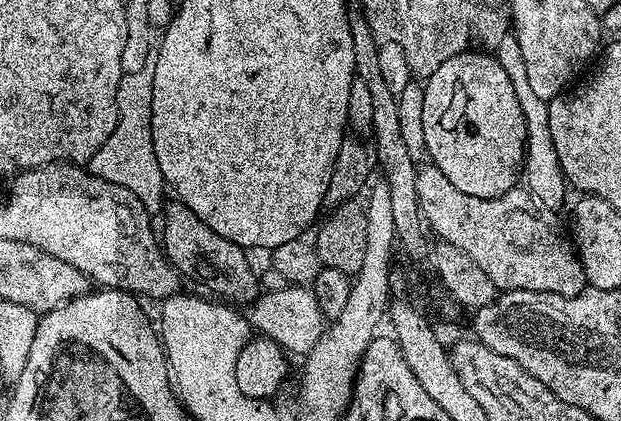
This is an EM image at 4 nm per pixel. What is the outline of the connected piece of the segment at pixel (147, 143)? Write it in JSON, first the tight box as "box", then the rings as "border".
{"box":[88,65,164,213],"border":[[[150,65],[140,69],[140,73],[122,76],[118,86],[118,124],[116,129],[112,129],[112,137],[108,137],[108,141],[104,141],[100,149],[96,149],[96,153],[90,158],[88,169],[101,179],[107,179],[116,185],[124,185],[138,196],[147,211],[158,213],[164,207],[164,184],[152,145],[150,118],[153,76],[154,68]]]}

